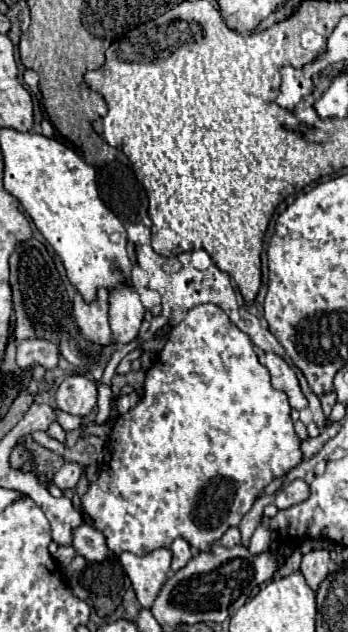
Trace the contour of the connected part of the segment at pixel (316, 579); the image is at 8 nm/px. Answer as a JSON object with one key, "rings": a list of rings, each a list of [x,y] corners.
{"rings":[[[314,549],[314,551],[306,553],[302,559],[302,565],[300,565],[300,571],[302,571],[308,587],[314,591],[326,579],[328,569],[330,569],[330,555],[326,549]]]}

